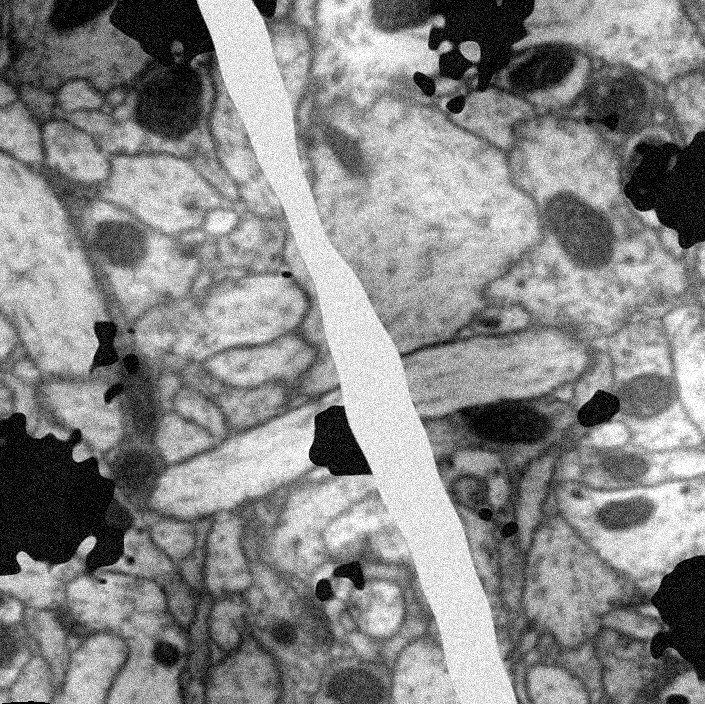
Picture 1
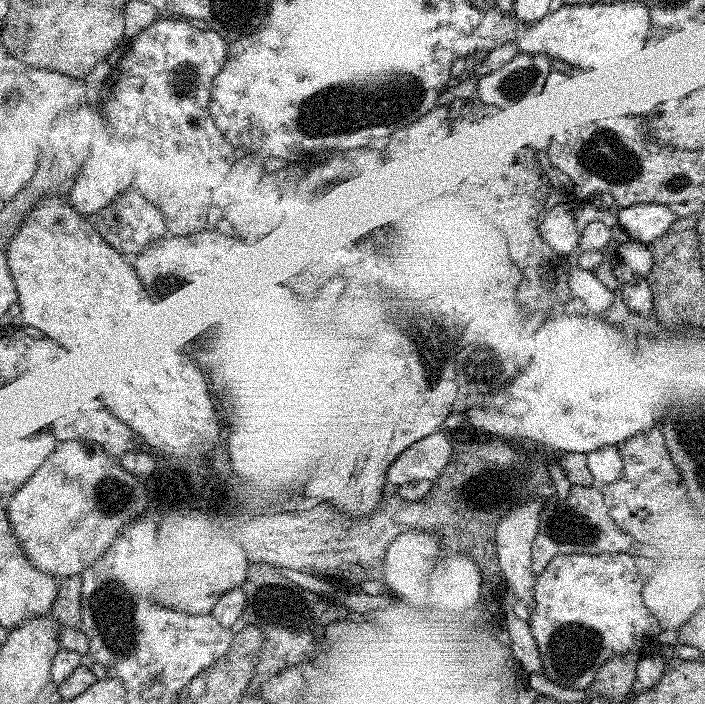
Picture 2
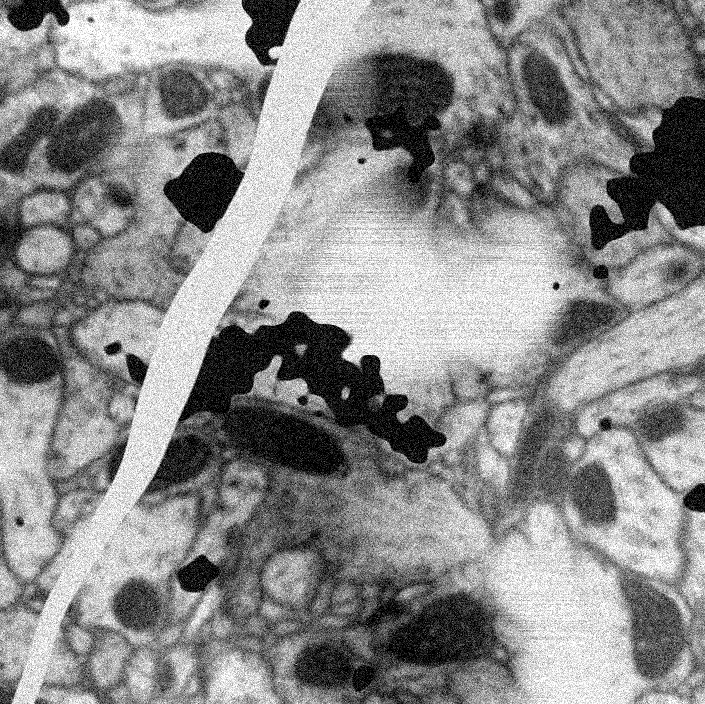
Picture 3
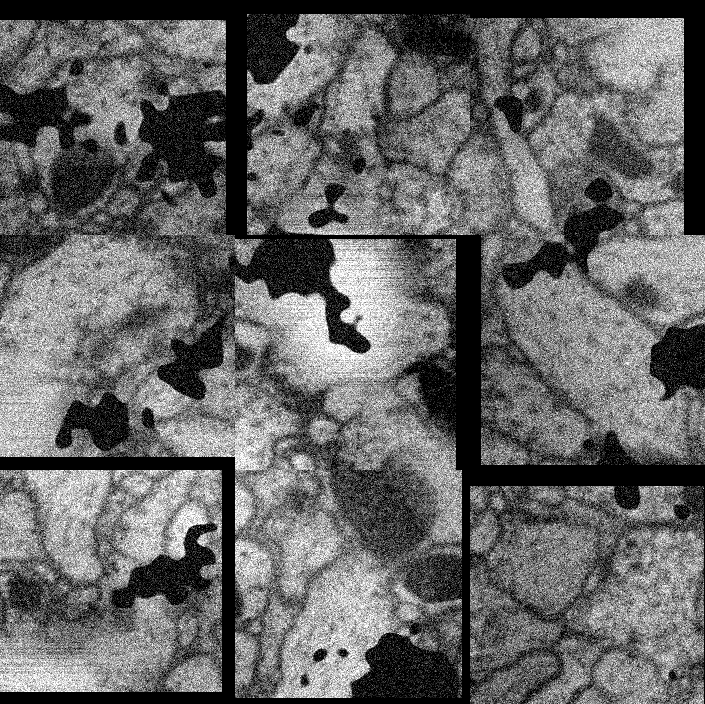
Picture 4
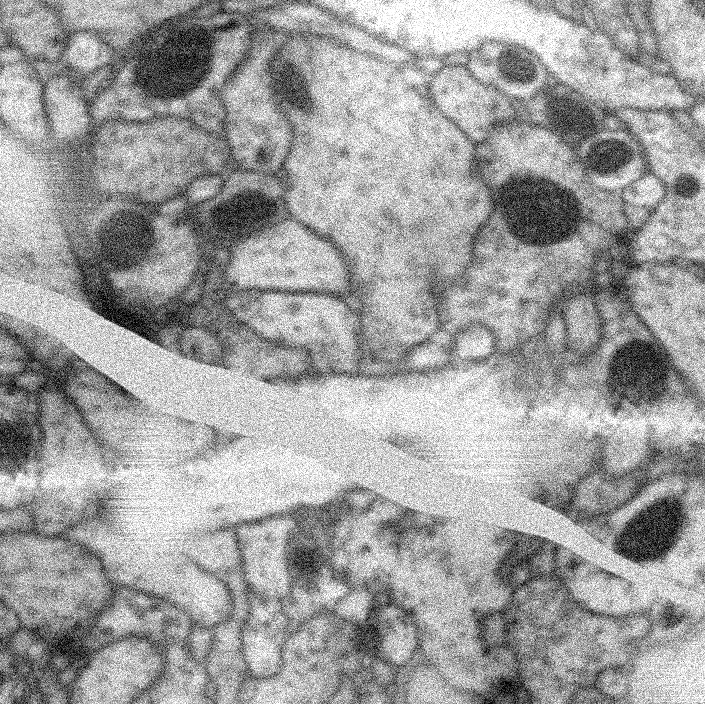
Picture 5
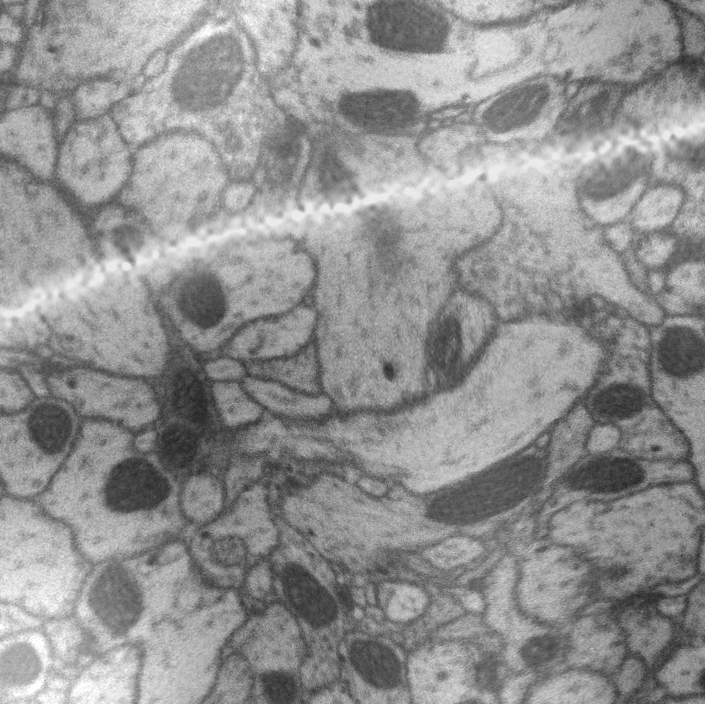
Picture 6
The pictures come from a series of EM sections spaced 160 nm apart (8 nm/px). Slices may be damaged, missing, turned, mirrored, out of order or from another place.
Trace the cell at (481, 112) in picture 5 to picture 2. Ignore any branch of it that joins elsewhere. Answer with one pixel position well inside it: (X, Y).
(426, 140)

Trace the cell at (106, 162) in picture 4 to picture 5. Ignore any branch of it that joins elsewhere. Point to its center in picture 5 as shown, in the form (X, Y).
(697, 545)

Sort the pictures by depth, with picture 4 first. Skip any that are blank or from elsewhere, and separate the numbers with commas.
4, 2, 3, 6, 1, 5

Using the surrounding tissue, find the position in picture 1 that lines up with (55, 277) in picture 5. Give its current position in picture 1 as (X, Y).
(52, 273)

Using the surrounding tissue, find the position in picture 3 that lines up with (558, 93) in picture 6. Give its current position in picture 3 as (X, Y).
(157, 86)

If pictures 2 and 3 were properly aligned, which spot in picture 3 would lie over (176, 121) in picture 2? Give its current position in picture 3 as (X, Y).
(556, 140)

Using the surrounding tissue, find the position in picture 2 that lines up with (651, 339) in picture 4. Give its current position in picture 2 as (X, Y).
(192, 368)

